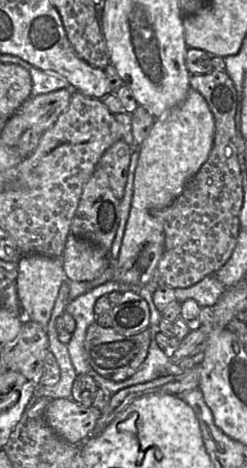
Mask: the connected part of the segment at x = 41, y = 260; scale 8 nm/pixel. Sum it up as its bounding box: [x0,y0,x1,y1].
[16,254,67,332]

